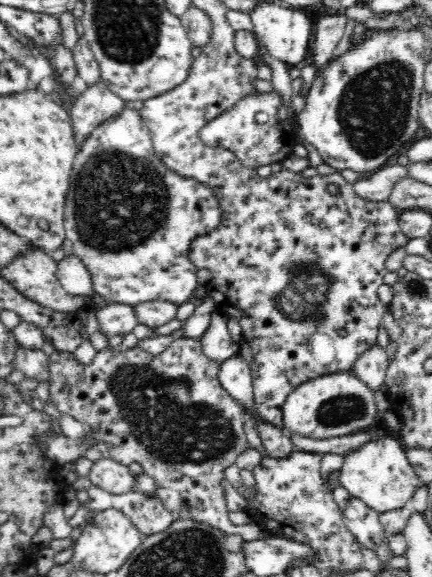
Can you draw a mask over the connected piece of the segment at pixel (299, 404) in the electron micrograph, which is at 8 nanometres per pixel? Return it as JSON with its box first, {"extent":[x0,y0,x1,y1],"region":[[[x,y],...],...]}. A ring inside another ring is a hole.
{"extent":[283,370,378,440],"region":[[[350,370],[330,373],[295,387],[283,403],[283,430],[322,440],[363,431],[378,420],[373,390]]]}

